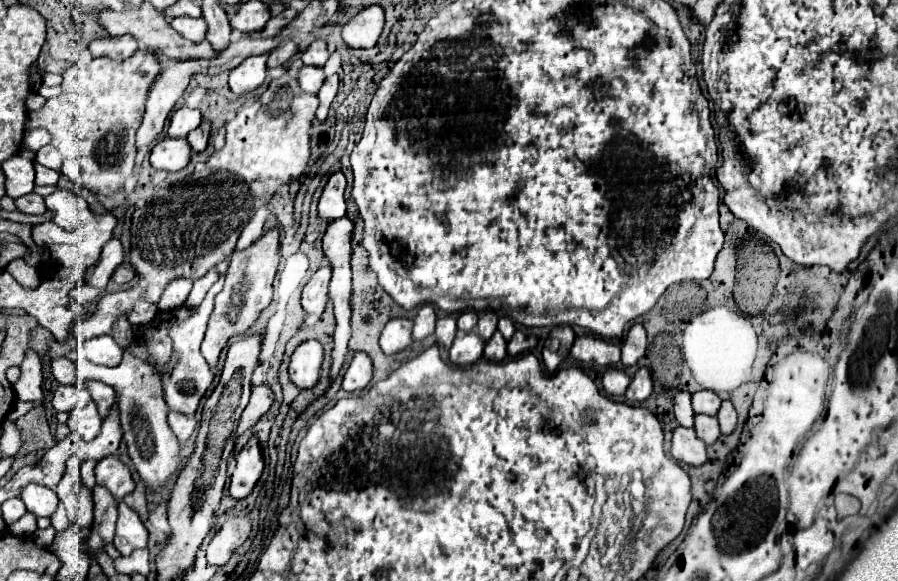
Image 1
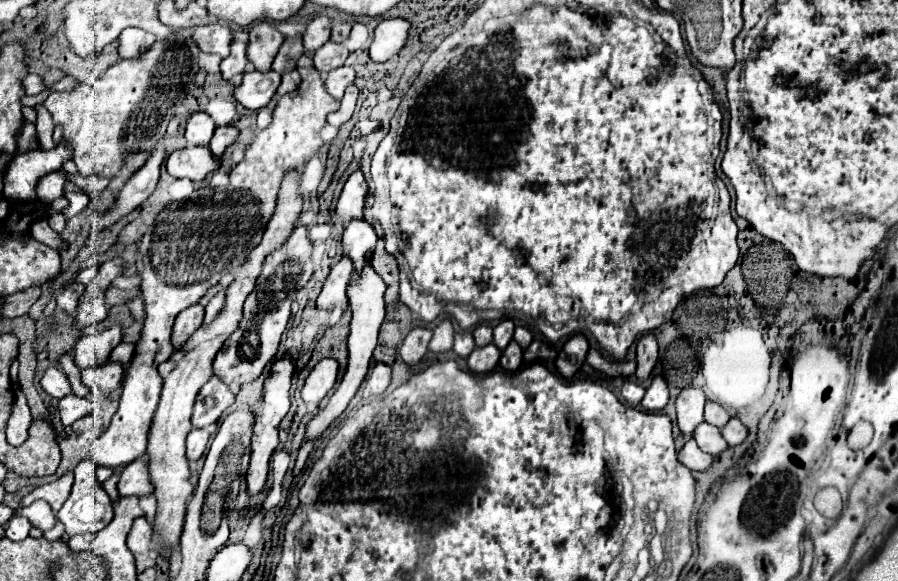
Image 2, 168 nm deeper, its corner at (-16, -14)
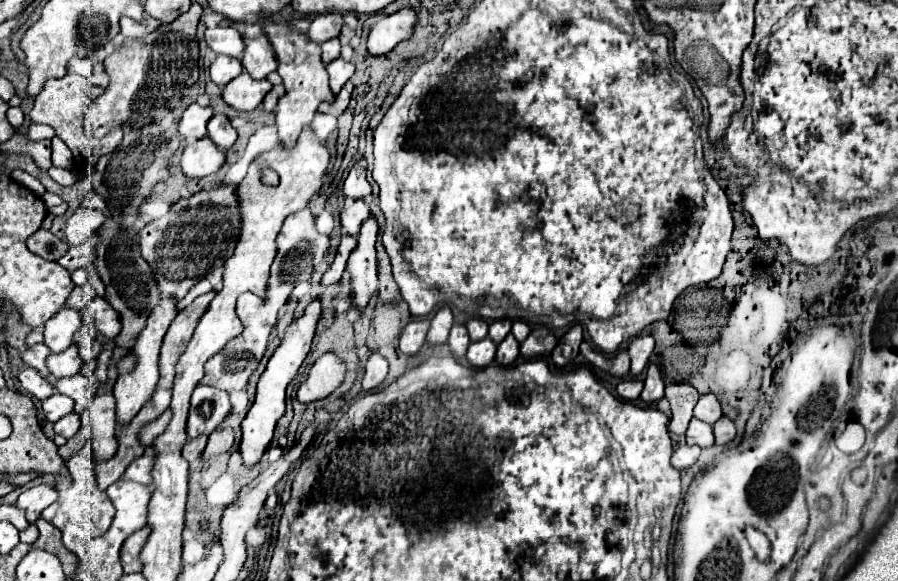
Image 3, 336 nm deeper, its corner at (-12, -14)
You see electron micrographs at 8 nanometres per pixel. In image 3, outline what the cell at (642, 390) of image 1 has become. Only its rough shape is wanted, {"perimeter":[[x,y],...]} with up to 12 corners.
{"perimeter":[[656,364],[648,366],[640,400],[656,404],[664,398],[664,382]]}

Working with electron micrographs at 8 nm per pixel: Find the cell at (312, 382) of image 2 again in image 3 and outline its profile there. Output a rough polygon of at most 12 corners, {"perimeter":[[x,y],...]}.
{"perimeter":[[328,352],[298,388],[302,404],[322,400],[344,380],[344,362]]}

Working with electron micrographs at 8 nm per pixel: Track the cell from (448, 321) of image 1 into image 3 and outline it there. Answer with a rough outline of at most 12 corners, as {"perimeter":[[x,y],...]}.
{"perimeter":[[454,324],[448,346],[456,358],[464,356],[470,338],[466,326]]}

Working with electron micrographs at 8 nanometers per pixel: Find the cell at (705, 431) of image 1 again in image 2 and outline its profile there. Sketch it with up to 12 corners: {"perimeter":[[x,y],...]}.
{"perimeter":[[702,422],[692,436],[712,456],[728,448],[716,426]]}

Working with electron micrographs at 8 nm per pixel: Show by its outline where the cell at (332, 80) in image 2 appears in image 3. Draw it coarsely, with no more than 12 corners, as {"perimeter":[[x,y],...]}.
{"perimeter":[[342,58],[328,64],[330,90],[338,94],[352,78],[354,64]]}

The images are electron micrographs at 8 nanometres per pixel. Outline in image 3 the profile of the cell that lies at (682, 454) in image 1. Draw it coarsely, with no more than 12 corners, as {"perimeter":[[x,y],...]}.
{"perimeter":[[680,446],[672,454],[672,466],[686,470],[700,456],[698,446]]}

